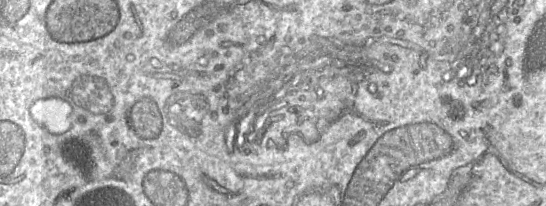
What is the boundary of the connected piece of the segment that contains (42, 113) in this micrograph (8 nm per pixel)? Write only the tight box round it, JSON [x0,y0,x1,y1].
[31,98,72,134]

